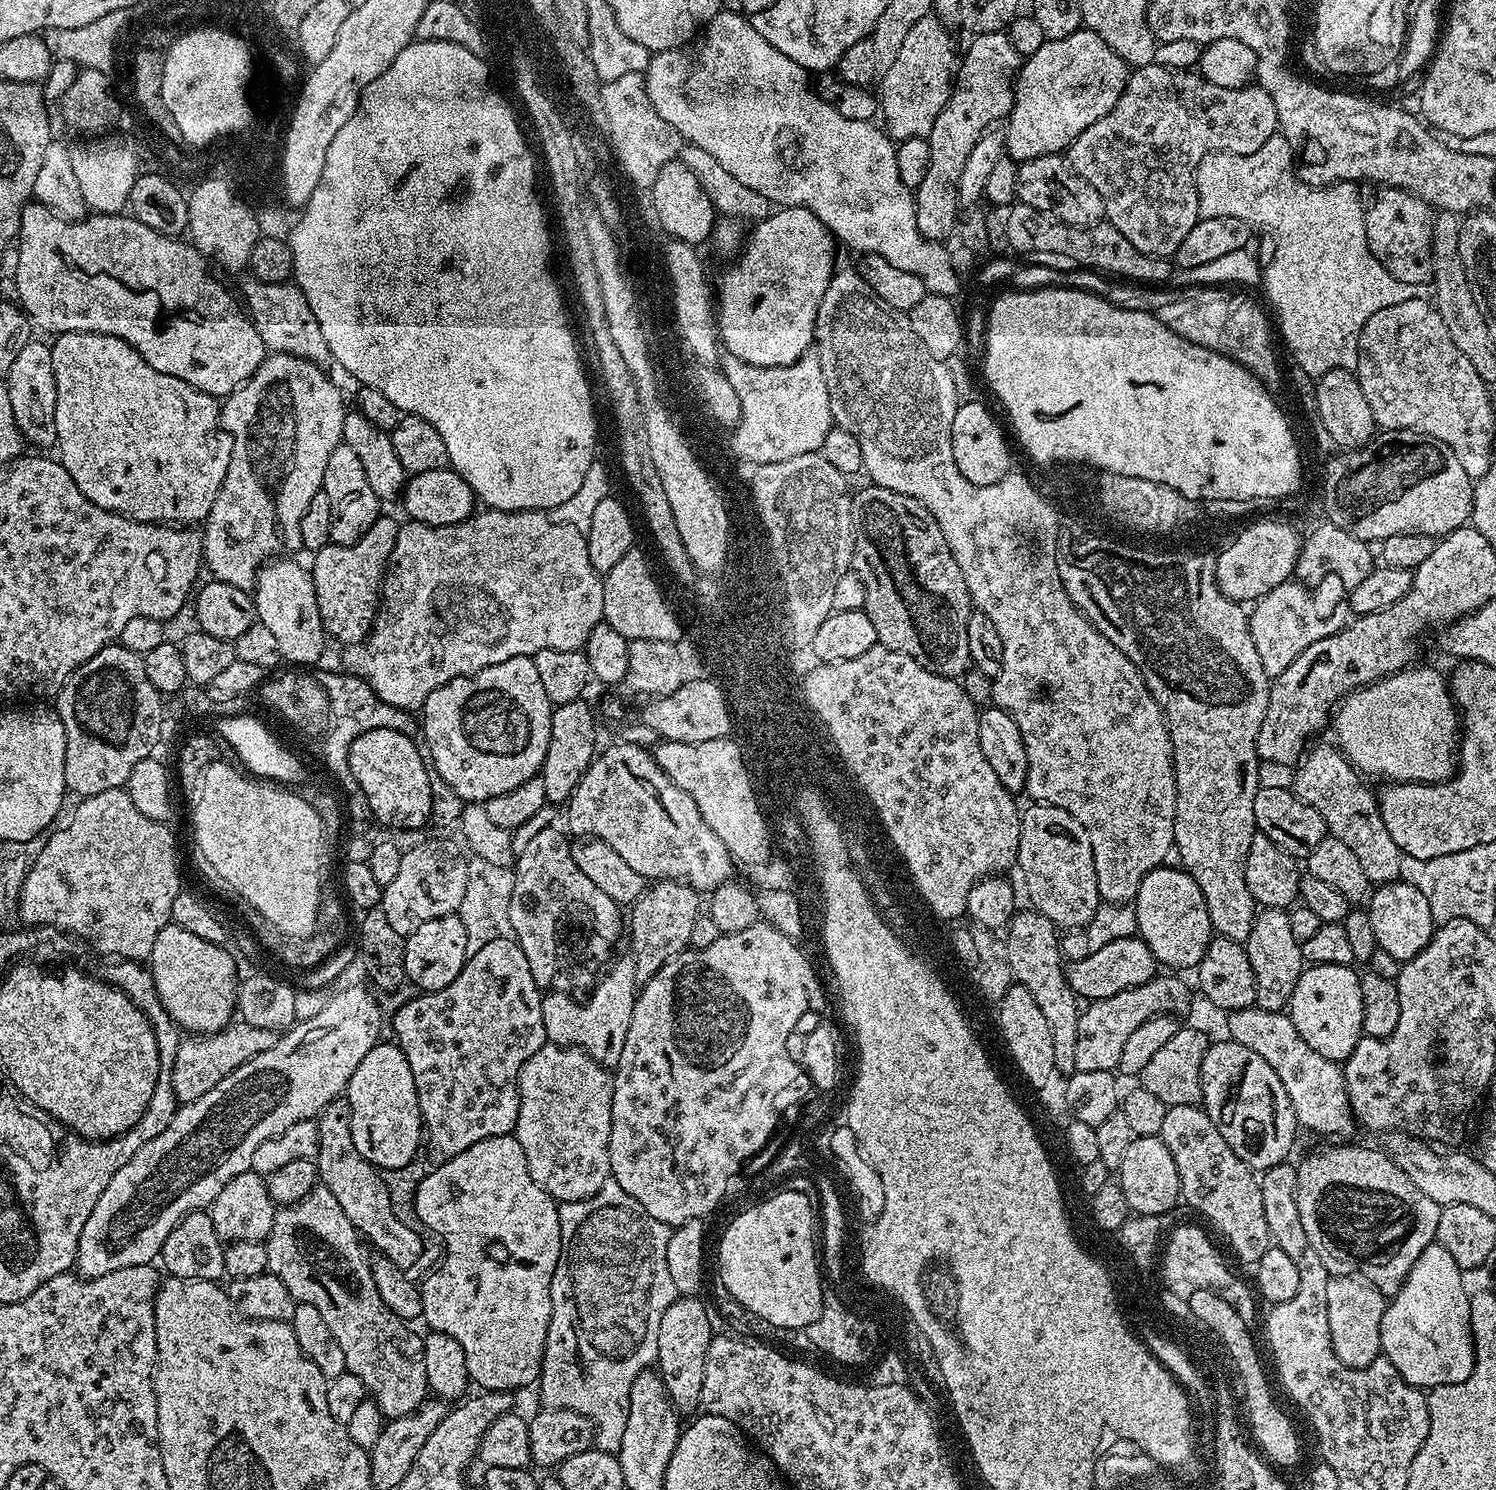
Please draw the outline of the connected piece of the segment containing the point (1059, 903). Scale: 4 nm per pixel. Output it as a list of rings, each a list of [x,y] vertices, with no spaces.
[[[1039,802],[1029,803],[1029,808],[1023,809],[1020,817],[1020,837],[1018,838],[1018,854],[1016,855],[1016,864],[1020,872],[1024,875],[1024,884],[1028,887],[1028,896],[1032,899],[1031,907],[1037,912],[1041,912],[1044,917],[1052,924],[1056,925],[1060,930],[1080,930],[1093,919],[1097,919],[1100,905],[1102,903],[1100,895],[1098,894],[1098,874],[1094,874],[1094,854],[1090,846],[1090,838],[1086,834],[1086,830],[1080,825],[1077,820],[1070,818],[1070,814],[1066,814],[1066,810],[1062,810],[1058,806],[1050,806],[1049,804],[1041,804]]]

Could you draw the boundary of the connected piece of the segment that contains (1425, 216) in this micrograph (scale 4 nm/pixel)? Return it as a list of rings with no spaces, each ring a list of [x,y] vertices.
[[[1381,187],[1380,192],[1373,198],[1372,204],[1367,205],[1364,221],[1366,222],[1366,242],[1370,246],[1370,254],[1382,262],[1398,282],[1410,282],[1411,284],[1428,284],[1432,279],[1434,262],[1432,261],[1432,221],[1434,209],[1422,198],[1410,194],[1401,188]]]

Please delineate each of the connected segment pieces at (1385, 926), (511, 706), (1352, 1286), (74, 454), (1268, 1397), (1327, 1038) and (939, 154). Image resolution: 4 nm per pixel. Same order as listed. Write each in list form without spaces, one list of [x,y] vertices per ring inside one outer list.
[[[1396,880],[1393,884],[1379,885],[1366,901],[1366,911],[1370,923],[1374,925],[1376,947],[1386,950],[1386,954],[1401,962],[1414,958],[1430,942],[1434,931],[1434,921],[1430,914],[1430,902],[1418,890],[1405,880]]]
[[[530,656],[510,658],[475,672],[473,676],[454,678],[446,682],[446,686],[438,686],[438,690],[426,698],[422,709],[423,743],[431,767],[465,802],[498,798],[498,794],[506,794],[514,790],[514,786],[522,786],[522,782],[538,775],[550,746],[553,707],[546,698],[546,690],[538,679],[538,669]]]
[[[1334,1276],[1326,1282],[1326,1314],[1334,1354],[1348,1368],[1365,1368],[1382,1352],[1380,1331],[1386,1298],[1361,1276]]]
[[[62,332],[51,341],[52,365],[54,366],[54,382],[56,383],[56,405],[54,406],[54,422],[56,423],[56,444],[60,453],[60,465],[68,471],[70,478],[82,490],[90,502],[102,506],[107,512],[117,512],[138,520],[142,524],[167,524],[169,526],[196,526],[208,519],[210,510],[220,493],[222,482],[226,478],[226,470],[232,457],[232,436],[220,423],[221,405],[217,397],[206,394],[186,382],[182,378],[174,378],[170,374],[162,374],[150,366],[122,338],[107,336],[101,332]]]
[[[1195,1289],[1186,1299],[1186,1308],[1196,1308],[1196,1316],[1204,1316],[1224,1340],[1228,1340],[1228,1348],[1232,1348],[1232,1356],[1236,1356],[1236,1364],[1240,1364],[1240,1373],[1244,1384],[1248,1384],[1248,1405],[1252,1412],[1252,1424],[1256,1424],[1258,1449],[1264,1460],[1277,1469],[1292,1468],[1300,1460],[1300,1436],[1292,1425],[1292,1420],[1276,1405],[1272,1397],[1272,1388],[1268,1385],[1268,1376],[1260,1365],[1260,1356],[1256,1353],[1256,1344],[1252,1341],[1252,1332],[1248,1329],[1249,1321],[1238,1314],[1230,1301],[1222,1298],[1211,1289]]]
[[[1314,964],[1305,967],[1304,973],[1298,978],[1298,986],[1294,986],[1294,994],[1290,1005],[1290,1015],[1298,1034],[1322,1058],[1343,1062],[1348,1055],[1358,1046],[1360,1037],[1364,1035],[1362,1026],[1362,986],[1360,985],[1361,973],[1355,967],[1347,964]]]
[[[1007,31],[981,32],[973,35],[971,40],[972,45],[965,52],[963,49],[962,59],[954,73],[952,96],[942,110],[942,114],[938,114],[938,118],[934,118],[934,130],[930,130],[930,134],[926,138],[930,146],[930,166],[926,169],[926,178],[922,178],[922,182],[914,190],[918,230],[926,240],[944,242],[947,241],[946,238],[951,232],[953,235],[957,231],[958,217],[962,212],[958,181],[962,179],[966,158],[970,158],[970,150],[974,150],[978,138],[982,138],[982,134],[993,126],[999,125],[996,123],[999,120],[1001,123],[1012,111],[1012,103],[1016,97],[1016,77],[1020,75],[1022,57],[1011,44],[1011,38]]]

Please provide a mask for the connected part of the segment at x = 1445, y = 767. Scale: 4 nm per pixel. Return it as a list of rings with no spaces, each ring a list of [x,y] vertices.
[[[1416,667],[1403,668],[1401,672],[1383,676],[1365,688],[1349,692],[1335,709],[1335,743],[1349,764],[1365,777],[1381,776],[1381,781],[1397,784],[1439,784],[1441,780],[1449,779],[1457,767],[1458,733],[1462,724],[1449,681],[1445,673],[1443,676],[1436,668]]]

